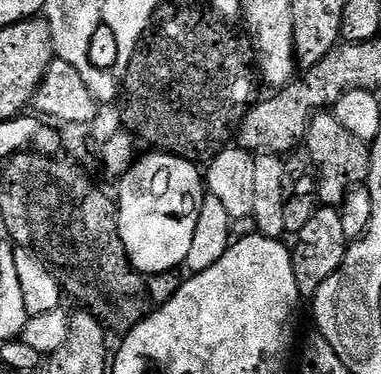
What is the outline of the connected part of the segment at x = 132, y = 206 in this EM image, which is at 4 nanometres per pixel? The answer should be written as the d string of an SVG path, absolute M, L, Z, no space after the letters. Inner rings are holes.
M146 153L141 157L135 158L134 164L130 166L126 172L117 180L118 195L116 194L116 202L118 204L118 224L120 225L120 237L124 241L124 249L130 254L132 265L137 271L142 272L143 276L151 277L162 271L173 271L181 268L185 264L188 257L188 249L192 249L192 237L196 234L196 221L200 221L200 205L202 200L206 198L208 192L204 186L204 175L195 164L189 163L186 159L181 159L175 155L165 153Z

